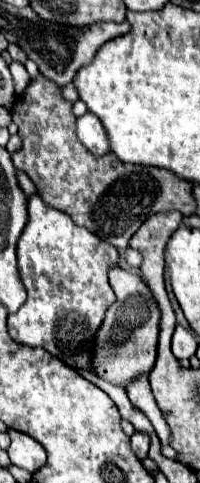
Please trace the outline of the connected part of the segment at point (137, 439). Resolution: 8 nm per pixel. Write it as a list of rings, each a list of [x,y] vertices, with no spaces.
[[[136,431],[132,437],[130,437],[130,445],[132,445],[132,451],[136,453],[136,457],[140,461],[144,461],[148,457],[148,447],[150,447],[150,439],[146,433],[140,433]]]

